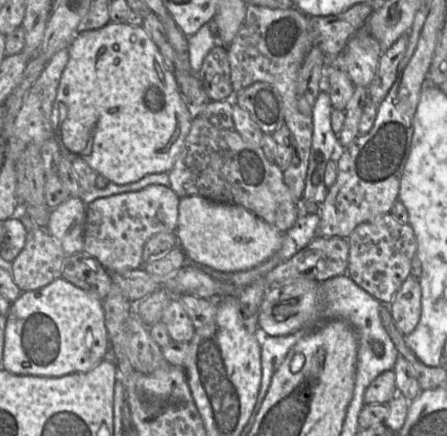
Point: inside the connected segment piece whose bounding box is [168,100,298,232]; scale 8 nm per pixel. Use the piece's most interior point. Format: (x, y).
(215, 162)

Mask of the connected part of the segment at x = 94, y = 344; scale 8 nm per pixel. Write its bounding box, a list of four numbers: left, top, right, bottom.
[2,277,109,377]

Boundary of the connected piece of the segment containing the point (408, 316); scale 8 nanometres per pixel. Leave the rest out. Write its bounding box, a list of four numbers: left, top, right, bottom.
[389,275,421,335]

